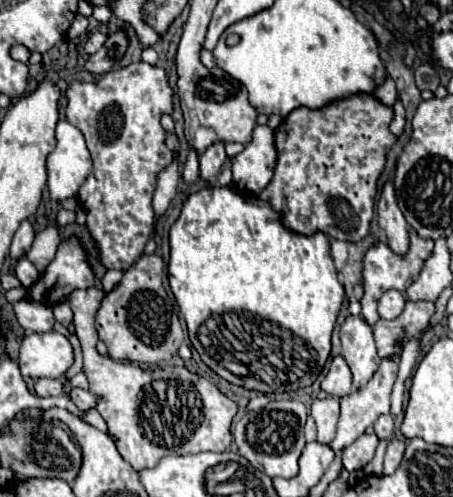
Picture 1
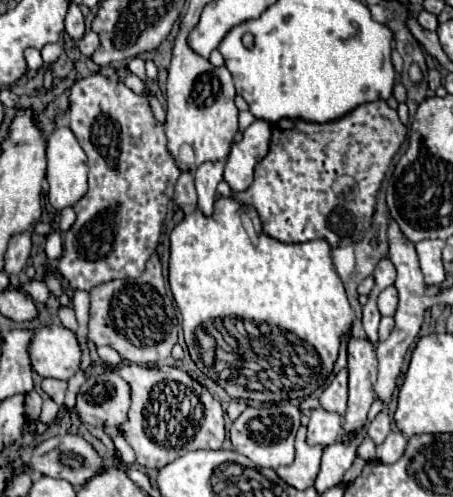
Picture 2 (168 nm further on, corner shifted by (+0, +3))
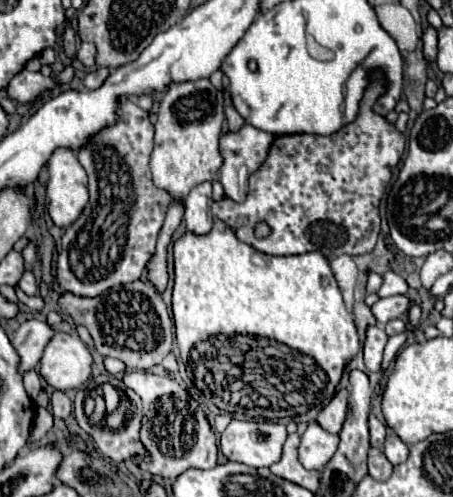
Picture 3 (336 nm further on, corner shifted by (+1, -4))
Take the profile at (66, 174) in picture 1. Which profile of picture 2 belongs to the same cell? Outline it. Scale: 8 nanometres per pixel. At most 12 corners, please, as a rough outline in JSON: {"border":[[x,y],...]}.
{"border":[[67,126],[47,140],[47,198],[57,210],[87,192],[87,154]]}

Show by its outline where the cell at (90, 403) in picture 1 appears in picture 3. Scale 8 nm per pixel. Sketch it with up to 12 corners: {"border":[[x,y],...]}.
{"border":[[122,385],[136,407],[120,431],[102,431],[84,415],[84,391],[74,401],[76,421],[112,463],[142,457],[140,397]]}

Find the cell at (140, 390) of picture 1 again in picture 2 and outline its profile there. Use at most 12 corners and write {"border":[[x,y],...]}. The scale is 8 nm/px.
{"border":[[93,364],[131,388],[121,434],[143,468],[219,450],[225,410],[171,366]]}

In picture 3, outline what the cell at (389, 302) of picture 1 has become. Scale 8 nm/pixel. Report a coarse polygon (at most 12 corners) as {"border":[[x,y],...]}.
{"border":[[406,295],[378,299],[372,313],[378,325],[404,319],[410,309]]}

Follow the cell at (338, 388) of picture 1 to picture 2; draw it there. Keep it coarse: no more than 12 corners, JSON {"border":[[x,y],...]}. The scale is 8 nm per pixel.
{"border":[[347,370],[323,390],[321,406],[329,412],[347,410]]}

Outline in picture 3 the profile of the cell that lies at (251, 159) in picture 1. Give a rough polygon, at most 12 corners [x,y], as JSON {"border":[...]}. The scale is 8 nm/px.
{"border":[[244,123],[222,133],[220,183],[242,202],[250,159],[266,159],[272,135]]}

